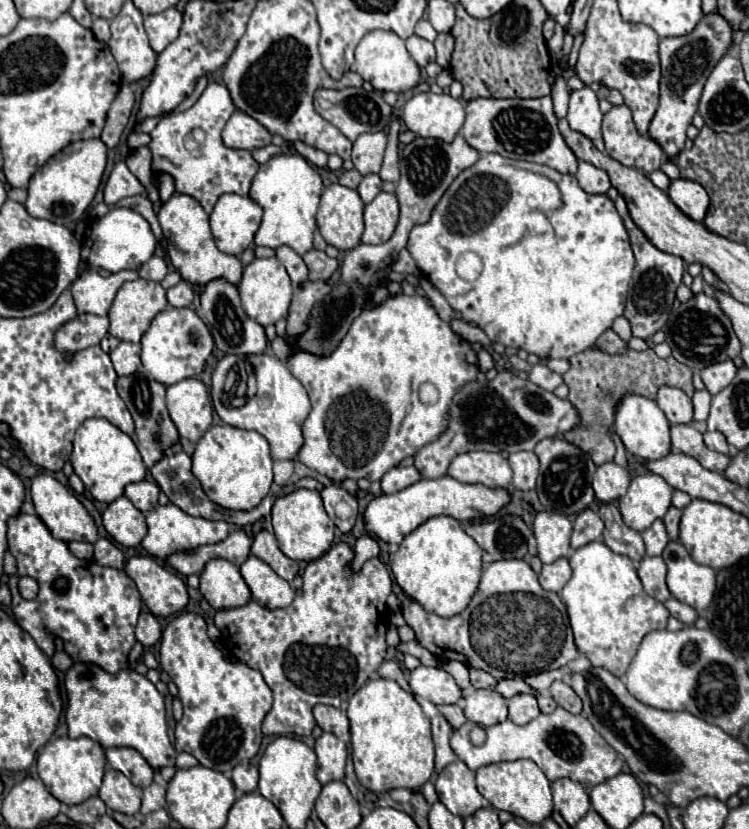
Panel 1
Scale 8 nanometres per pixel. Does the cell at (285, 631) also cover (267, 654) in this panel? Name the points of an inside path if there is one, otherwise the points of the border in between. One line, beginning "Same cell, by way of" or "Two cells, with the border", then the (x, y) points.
Same cell, by way of (277, 640)

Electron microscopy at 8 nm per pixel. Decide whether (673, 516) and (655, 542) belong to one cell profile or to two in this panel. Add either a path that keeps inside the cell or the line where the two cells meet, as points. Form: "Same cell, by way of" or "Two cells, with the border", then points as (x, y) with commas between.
Two cells, with the border (663, 518), (664, 525), (666, 526), (669, 538), (671, 540)

